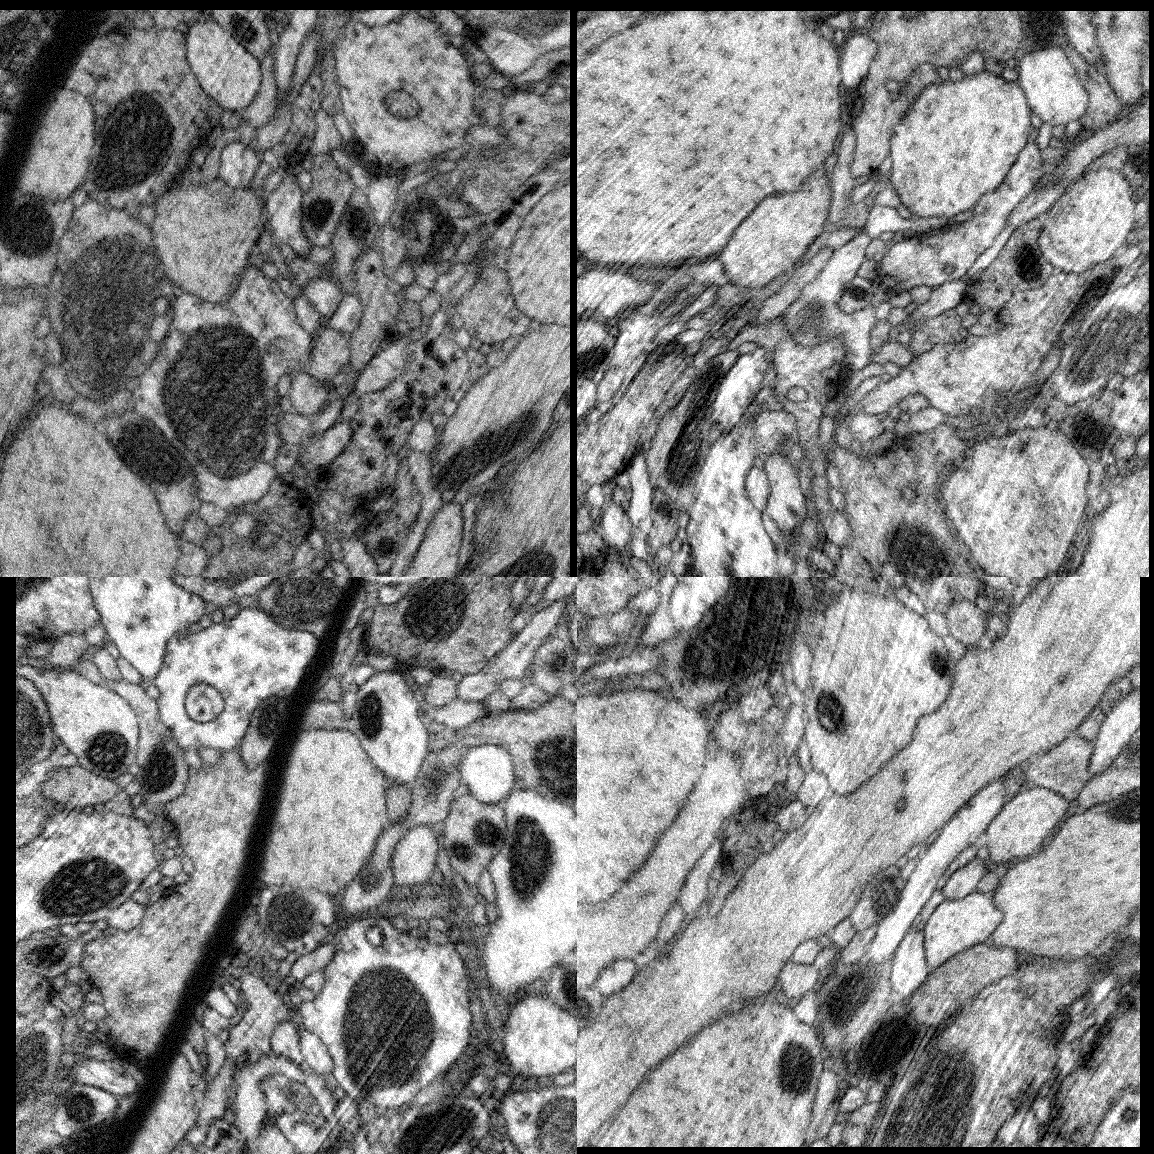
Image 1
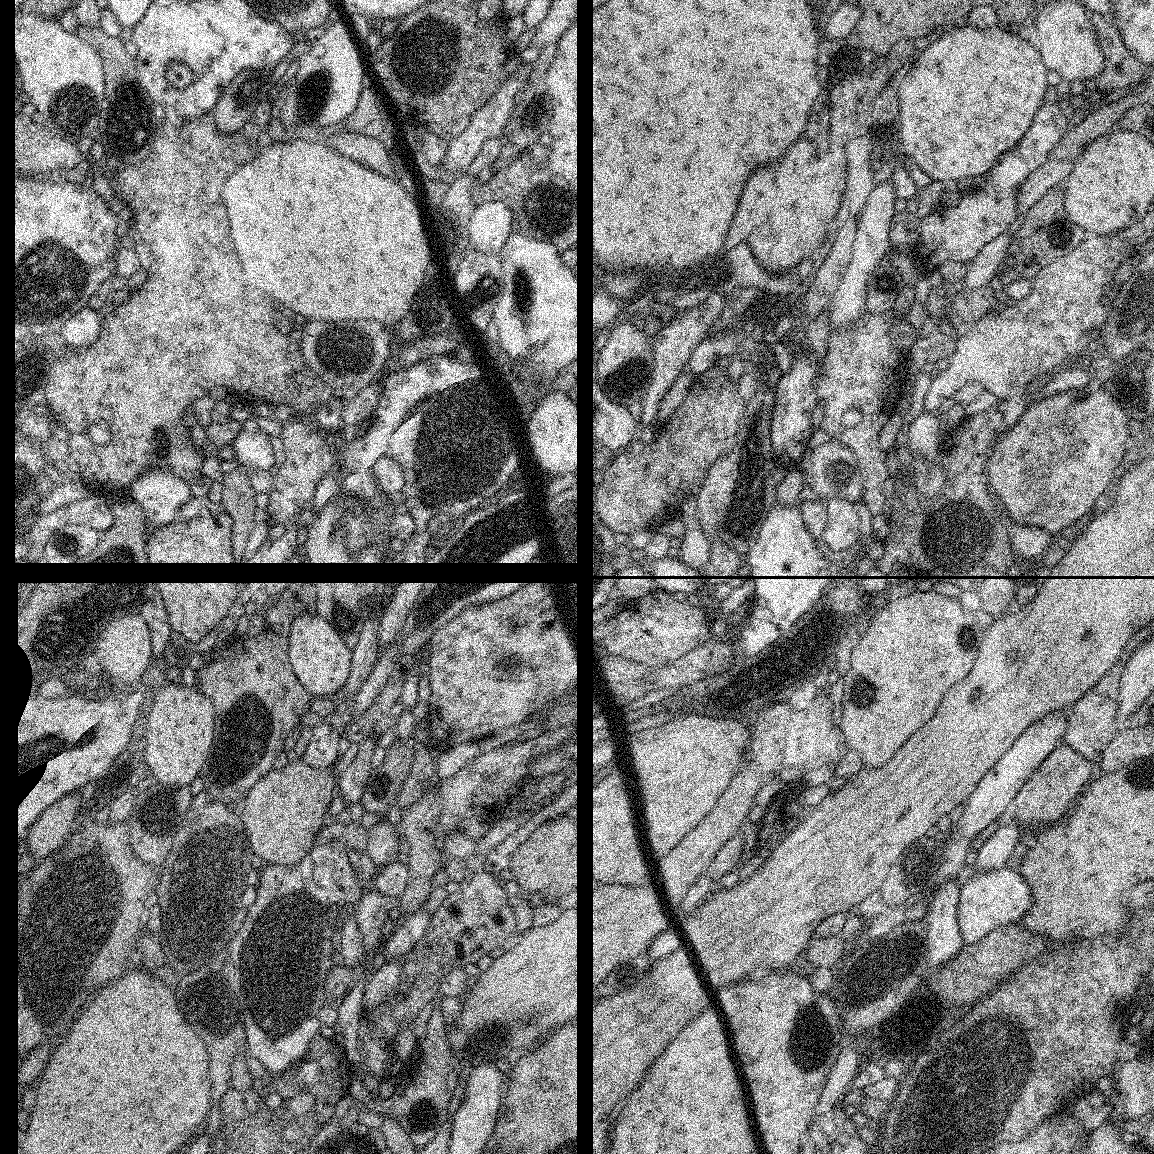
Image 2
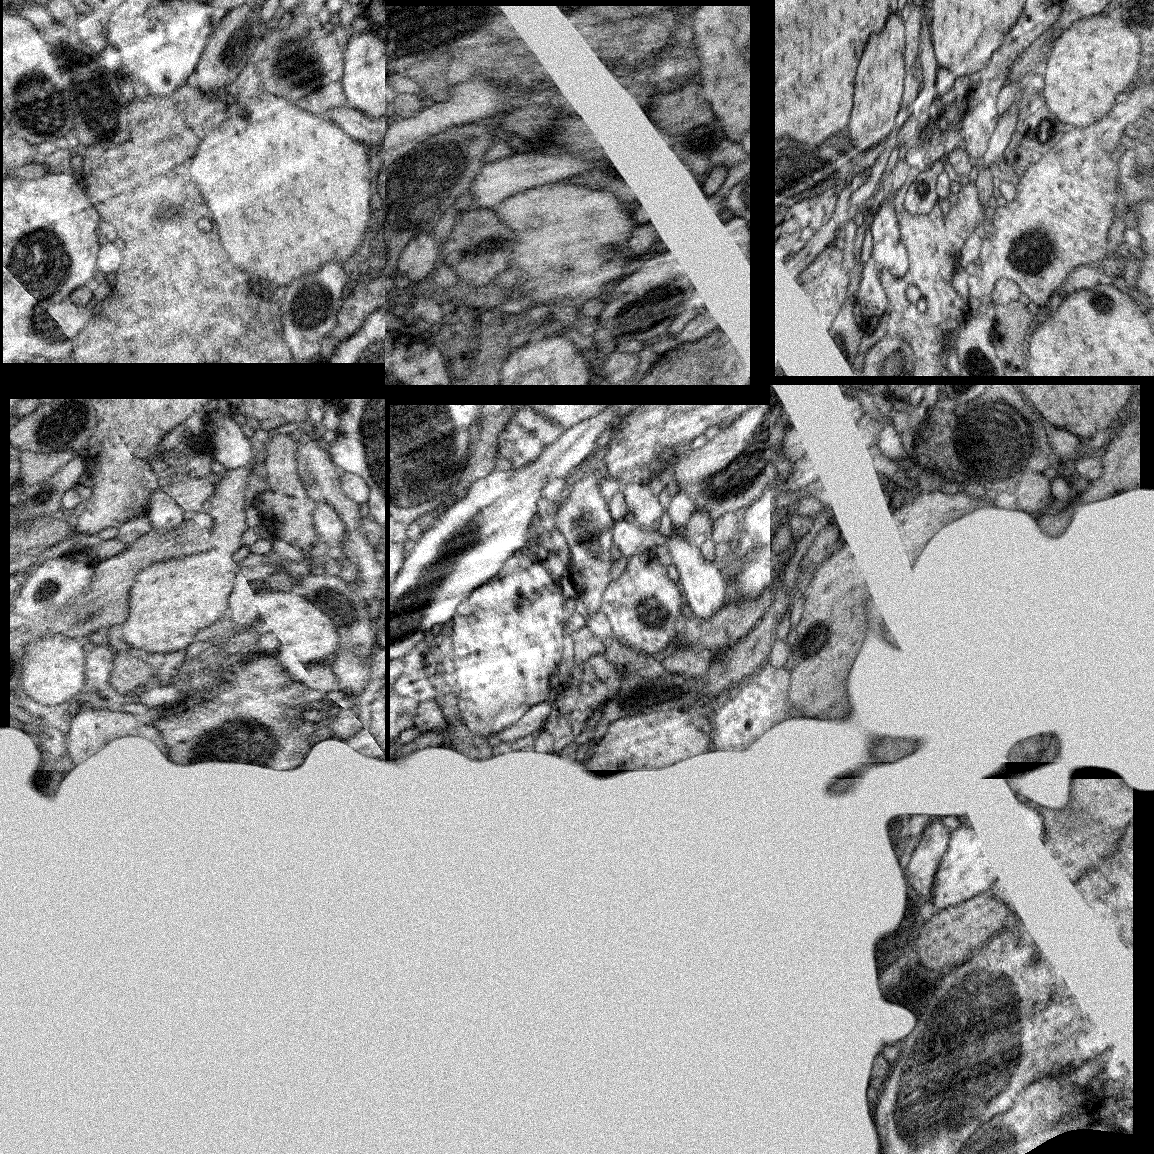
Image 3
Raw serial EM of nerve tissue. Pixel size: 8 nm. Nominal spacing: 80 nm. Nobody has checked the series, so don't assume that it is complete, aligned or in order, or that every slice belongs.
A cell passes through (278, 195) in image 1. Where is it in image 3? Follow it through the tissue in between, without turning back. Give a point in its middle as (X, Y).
(401, 708)

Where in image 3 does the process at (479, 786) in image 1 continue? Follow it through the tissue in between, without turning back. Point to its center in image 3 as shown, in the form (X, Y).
(530, 170)

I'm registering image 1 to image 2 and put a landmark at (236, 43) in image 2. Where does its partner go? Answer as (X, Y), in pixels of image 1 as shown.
(260, 662)

